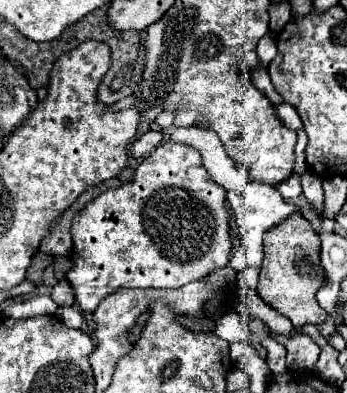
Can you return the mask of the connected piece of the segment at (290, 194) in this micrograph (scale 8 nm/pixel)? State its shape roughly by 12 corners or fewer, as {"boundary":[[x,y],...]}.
{"boundary":[[286,178],[276,190],[284,200],[296,200],[302,194],[300,180]]}

